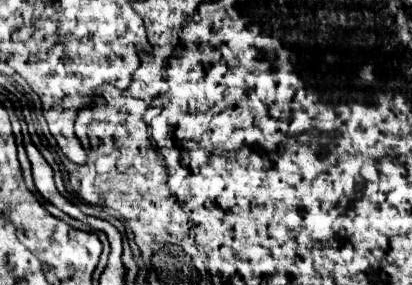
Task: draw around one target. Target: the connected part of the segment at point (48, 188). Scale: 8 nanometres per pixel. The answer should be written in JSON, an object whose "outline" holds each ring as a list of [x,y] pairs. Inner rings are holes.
{"outline":[[[24,135],[24,147],[26,147],[26,153],[28,153],[28,159],[30,159],[30,165],[32,165],[32,177],[34,177],[34,185],[36,185],[36,191],[48,201],[52,203],[54,207],[58,207],[60,211],[68,213],[72,217],[72,203],[62,197],[58,193],[58,189],[54,187],[54,173],[52,173],[52,167],[46,163],[46,159],[40,155],[40,151],[32,145],[30,137]]]}

